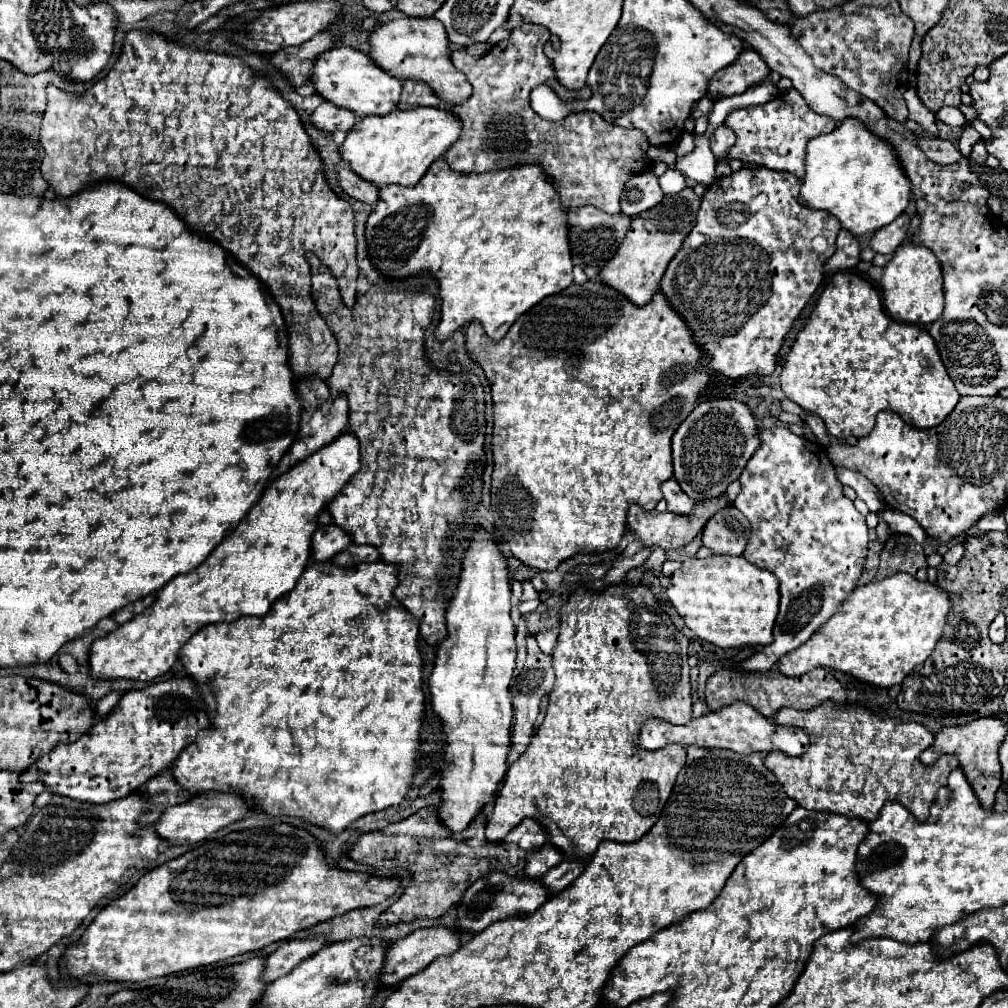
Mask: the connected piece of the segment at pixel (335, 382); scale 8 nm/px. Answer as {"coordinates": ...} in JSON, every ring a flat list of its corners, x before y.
{"coordinates":[[309,253,307,261,311,265,313,301,339,345,339,359,327,385,333,397,339,393,347,397,347,433,353,433,361,445,359,471,327,503,327,511,333,523,351,535,353,543,373,545,381,561,399,567,399,585,393,589,393,595,419,619,423,641,435,645,447,637,445,605,459,581,461,557,469,545,469,533,477,529,473,507,481,501,481,475,485,467,485,393,475,375,449,375,425,361,423,337,435,309,435,299,427,291,397,297,395,291,383,291,383,283,379,283,363,297,357,297,353,309,347,309,341,305,337,281,329,269,313,253]]}

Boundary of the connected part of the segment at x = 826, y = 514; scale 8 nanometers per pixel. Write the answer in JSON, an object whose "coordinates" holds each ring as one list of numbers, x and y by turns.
{"coordinates":[[787,425,761,427,761,447,753,453,745,465,739,483,741,491,733,505,745,513,751,523,751,537,743,557,753,565,771,571,779,579,781,605,773,629,773,643,749,659,737,663,739,671,745,673,767,673,779,657,803,645,841,605,841,601,855,589,857,579,863,571,869,543,869,529,865,517,855,509,853,501,843,495,843,485,835,477,835,469,827,457,827,449,819,443,807,441,789,431]]}

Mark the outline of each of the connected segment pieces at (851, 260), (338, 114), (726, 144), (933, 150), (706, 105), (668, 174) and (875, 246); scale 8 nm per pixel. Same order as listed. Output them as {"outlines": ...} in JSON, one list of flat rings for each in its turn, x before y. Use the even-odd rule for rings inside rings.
{"outlines":[[[841,229,839,237,837,237,837,251,833,253,833,257,825,263,825,273,837,273,837,271,849,271,859,263,859,243,853,235,845,233,845,229]],[[321,103,311,115,311,125,327,133,349,131,355,123,357,117,353,117,353,113,345,113,345,109,333,109,329,103]],[[719,125,713,135,711,135,711,151,717,155,717,157,727,157,727,149,733,145,735,141,735,133,733,129,725,127,725,125]],[[917,139,917,147,931,161,937,161,937,163,953,163,953,161,961,159,959,149,951,141,945,141,945,139,929,139,929,141]],[[704,97,697,103,697,105,695,105,695,109,693,109,691,117,697,120,701,115,709,115,709,113,712,112,712,109,713,103,707,97]],[[667,169,661,177,659,177,659,185,663,189,665,195,671,195,671,193,677,193,681,189,685,189,685,177,673,169]],[[901,215,897,217,893,223,889,223,887,227,881,227,877,233,873,233,871,237,871,249,875,253,893,253,905,239,909,227,909,217]]]}

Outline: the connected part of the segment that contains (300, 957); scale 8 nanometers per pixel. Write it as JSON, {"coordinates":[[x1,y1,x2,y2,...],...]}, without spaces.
{"coordinates":[[321,937,319,939,305,939,305,941,283,943,275,953,271,953,265,959,265,971,261,975,261,981,263,983,271,983,271,981,287,975,293,967,297,967,307,957,311,957,323,945,325,945,325,941]]}

